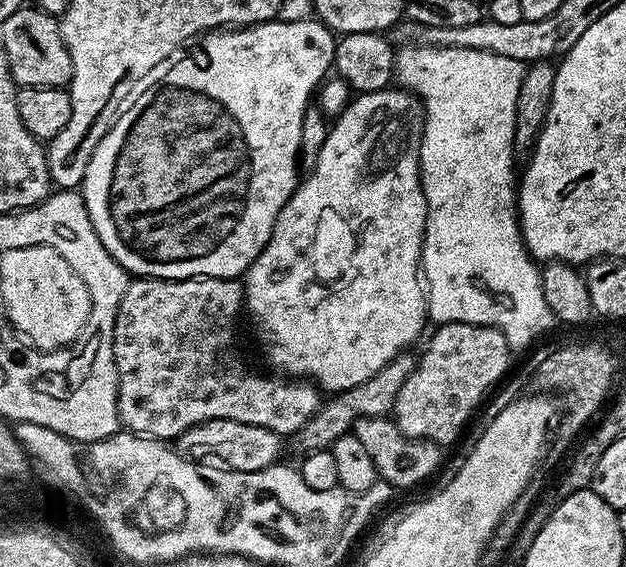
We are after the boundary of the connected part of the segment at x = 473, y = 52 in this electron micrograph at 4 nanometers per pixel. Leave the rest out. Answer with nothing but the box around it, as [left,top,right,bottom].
[394,43,556,354]

